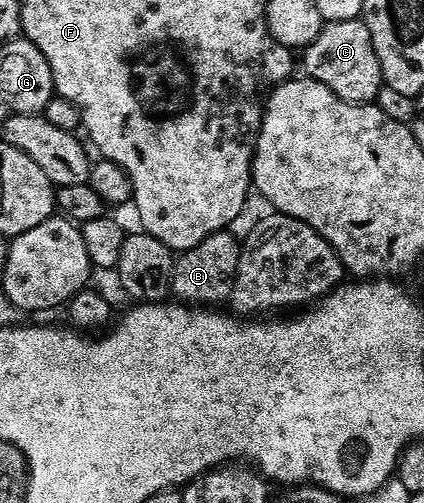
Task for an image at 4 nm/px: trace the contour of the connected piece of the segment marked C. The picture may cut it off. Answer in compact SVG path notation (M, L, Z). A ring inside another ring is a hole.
M363 19L327 21L318 36L303 49L302 55L303 75L307 79L322 82L338 98L349 100L352 104L375 101L382 87L380 59Z

